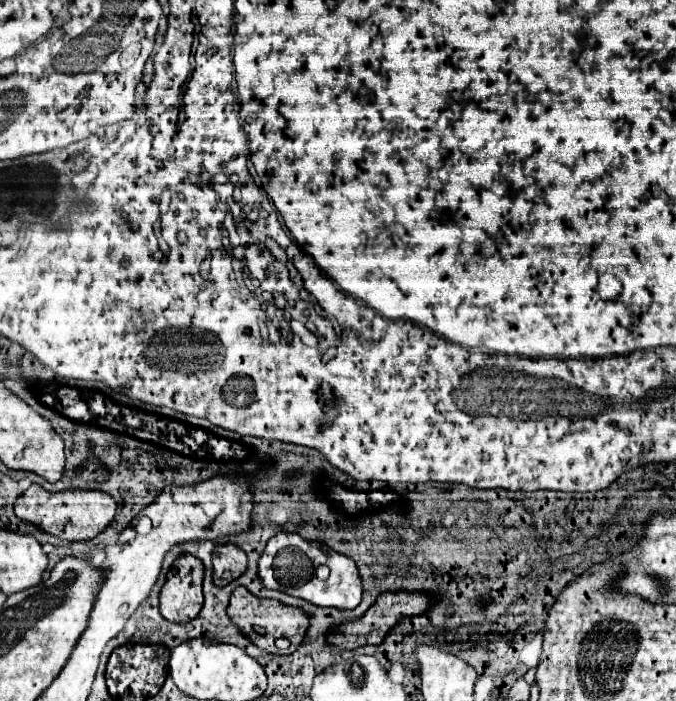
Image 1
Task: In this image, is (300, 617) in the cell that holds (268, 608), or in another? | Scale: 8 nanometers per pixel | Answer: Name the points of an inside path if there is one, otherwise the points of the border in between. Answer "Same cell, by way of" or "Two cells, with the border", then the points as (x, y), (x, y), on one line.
Same cell, by way of (281, 622)

